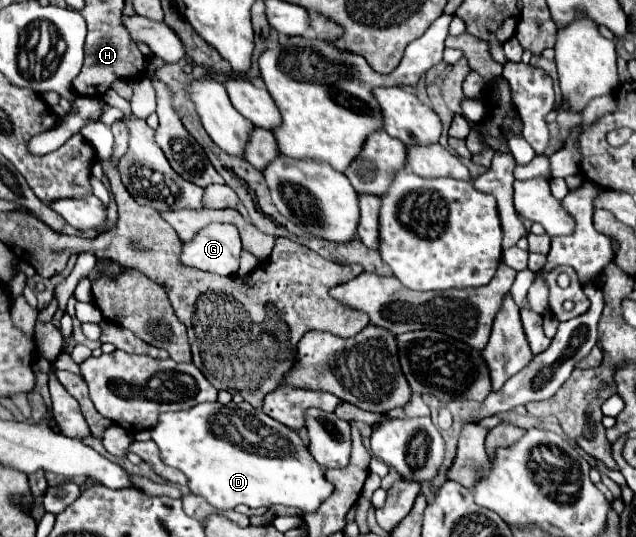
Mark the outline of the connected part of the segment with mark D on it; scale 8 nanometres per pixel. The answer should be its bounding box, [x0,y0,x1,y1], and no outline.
[149,402,333,512]

